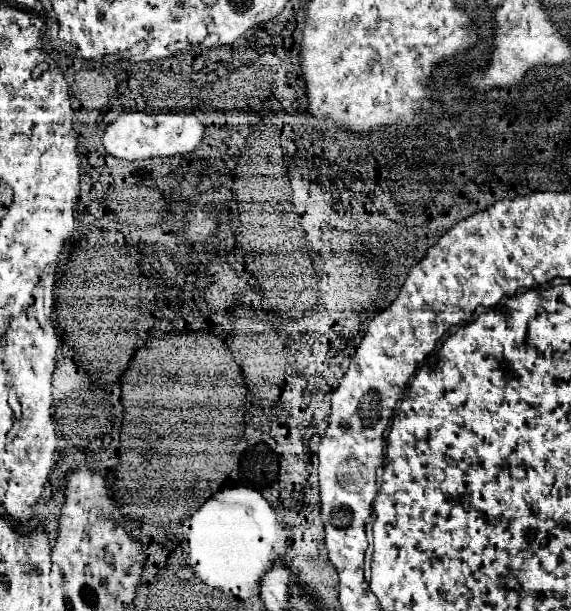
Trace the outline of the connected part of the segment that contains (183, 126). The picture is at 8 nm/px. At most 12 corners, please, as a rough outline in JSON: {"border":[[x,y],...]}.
{"border":[[130,112],[100,142],[122,160],[188,154],[204,126],[192,114]]}

